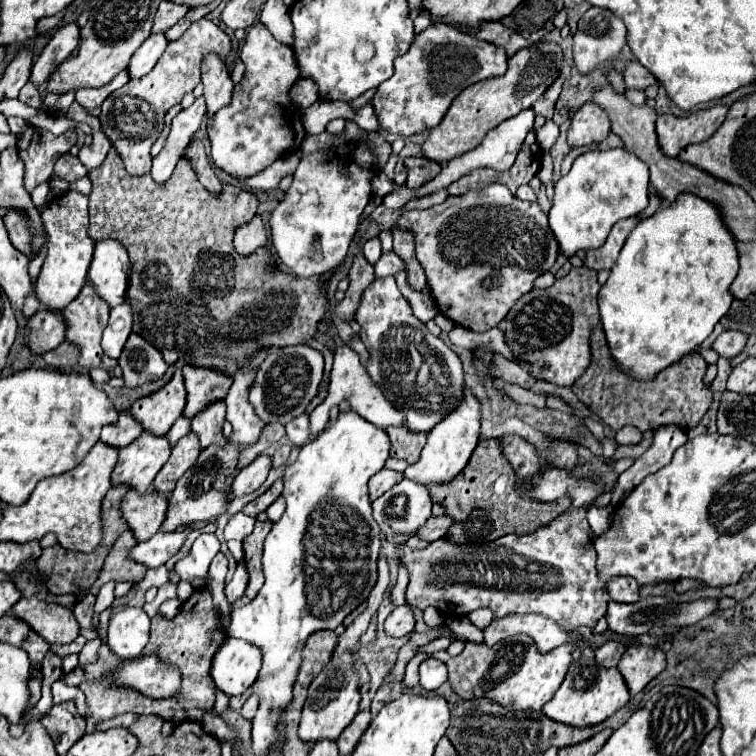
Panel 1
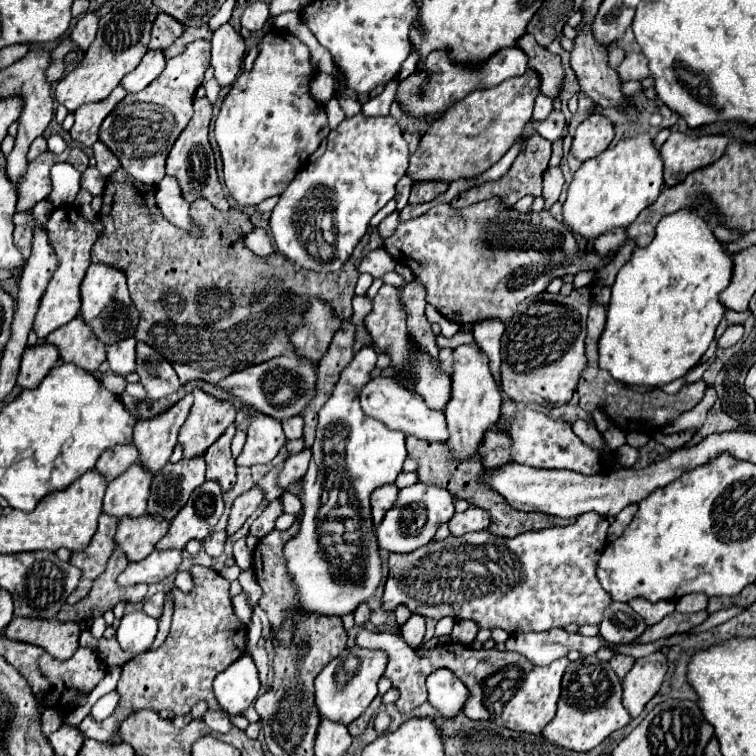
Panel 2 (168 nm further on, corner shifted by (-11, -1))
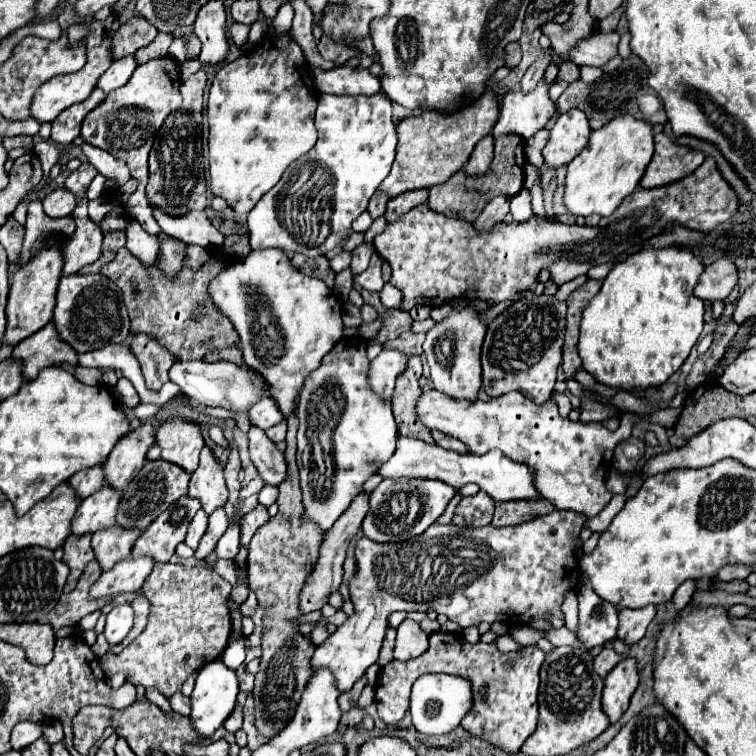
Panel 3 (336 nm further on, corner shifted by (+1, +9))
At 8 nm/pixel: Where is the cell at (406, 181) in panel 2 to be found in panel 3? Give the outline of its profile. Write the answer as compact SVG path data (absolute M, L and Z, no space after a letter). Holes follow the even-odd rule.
M374 194L372 202L368 204L368 212L370 212L372 220L380 218L386 212L386 194Z

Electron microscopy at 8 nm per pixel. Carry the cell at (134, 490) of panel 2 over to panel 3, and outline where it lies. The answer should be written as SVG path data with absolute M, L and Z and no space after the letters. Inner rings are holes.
M102 486L96 494L92 494L92 498L84 498L84 502L80 502L72 518L70 534L84 536L84 534L94 534L98 530L114 526L118 502L120 502L120 492L104 490Z

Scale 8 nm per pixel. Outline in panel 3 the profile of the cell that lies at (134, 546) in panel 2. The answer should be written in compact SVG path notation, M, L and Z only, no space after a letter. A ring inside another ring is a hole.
M118 526L100 530L100 534L94 534L92 550L100 568L110 570L116 562L130 558L132 546L138 536L140 536L140 530L120 530Z

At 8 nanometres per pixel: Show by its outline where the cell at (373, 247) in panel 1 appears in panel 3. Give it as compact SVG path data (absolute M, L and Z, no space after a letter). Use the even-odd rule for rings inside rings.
M338 252L336 256L332 256L330 258L330 268L334 270L334 272L340 272L340 270L344 270L344 268L348 268L350 266L350 252Z

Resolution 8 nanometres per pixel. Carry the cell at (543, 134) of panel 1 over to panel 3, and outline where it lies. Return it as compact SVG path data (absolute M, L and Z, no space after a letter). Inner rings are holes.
M540 80L540 84L530 92L508 90L502 100L500 118L492 130L494 138L500 138L502 134L530 138L534 132L542 130L556 112L552 100L548 98L548 88L550 84Z

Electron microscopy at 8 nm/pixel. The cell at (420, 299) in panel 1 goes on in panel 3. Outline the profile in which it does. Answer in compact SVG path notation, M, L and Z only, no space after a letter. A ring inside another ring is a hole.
M366 244L358 246L356 250L352 250L352 264L350 264L350 270L352 270L354 276L358 276L360 272L364 272L364 270L368 268L372 252L374 252L374 248L372 248L372 246L366 246Z

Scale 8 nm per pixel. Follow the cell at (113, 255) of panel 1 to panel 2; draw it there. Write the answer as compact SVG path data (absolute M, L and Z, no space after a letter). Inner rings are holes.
M92 264L86 272L86 278L82 282L82 308L80 314L84 316L84 320L92 326L92 330L96 332L96 336L100 340L104 340L106 344L114 344L116 340L124 338L124 336L132 336L138 324L138 312L130 300L130 292L128 292L128 284L126 284L126 274L120 268L108 266L108 264Z

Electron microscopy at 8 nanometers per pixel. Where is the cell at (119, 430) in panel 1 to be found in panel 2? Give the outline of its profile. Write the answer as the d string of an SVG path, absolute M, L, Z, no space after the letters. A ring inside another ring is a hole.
M116 444L114 448L108 448L102 452L100 460L96 462L96 470L104 472L108 480L114 480L120 472L124 472L132 462L138 460L138 448L130 444Z

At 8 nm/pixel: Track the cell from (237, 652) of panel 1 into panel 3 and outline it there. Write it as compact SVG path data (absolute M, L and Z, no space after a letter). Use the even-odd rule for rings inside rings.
M220 660L206 664L196 678L196 686L190 694L190 722L194 730L198 732L200 738L210 738L222 724L224 720L232 714L236 706L236 696L238 696L238 678L236 672L226 668Z

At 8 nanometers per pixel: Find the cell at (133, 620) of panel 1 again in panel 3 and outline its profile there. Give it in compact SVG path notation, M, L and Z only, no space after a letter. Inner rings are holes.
M124 604L124 606L116 606L108 612L106 616L106 628L104 628L104 636L108 640L110 646L114 644L120 644L126 634L130 632L132 628L132 618L134 618L134 610L130 604Z

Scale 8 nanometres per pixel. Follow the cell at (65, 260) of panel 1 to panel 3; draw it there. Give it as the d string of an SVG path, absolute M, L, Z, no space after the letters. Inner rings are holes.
M54 246L48 250L40 250L40 254L32 262L20 266L10 284L6 306L6 334L2 338L2 344L16 346L18 342L32 336L52 320L52 306L56 304L56 286L60 282L62 264L64 262L60 256L60 248Z

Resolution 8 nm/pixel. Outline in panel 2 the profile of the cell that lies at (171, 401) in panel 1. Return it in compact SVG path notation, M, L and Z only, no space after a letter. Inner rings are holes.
M186 394L166 412L150 418L138 420L134 428L134 444L138 446L138 462L148 470L158 472L172 456L172 450L178 442L178 430L186 422L192 406L192 394Z

